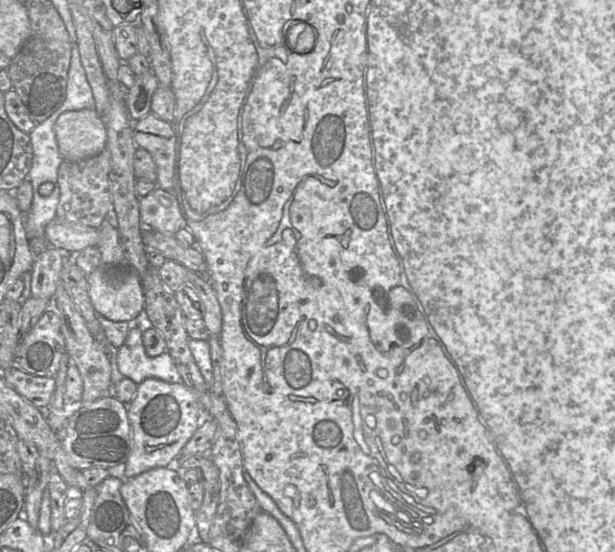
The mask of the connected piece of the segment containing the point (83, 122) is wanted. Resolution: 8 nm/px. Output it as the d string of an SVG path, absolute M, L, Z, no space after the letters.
M94 108L63 113L58 117L54 131L64 161L91 158L106 148L106 123Z

